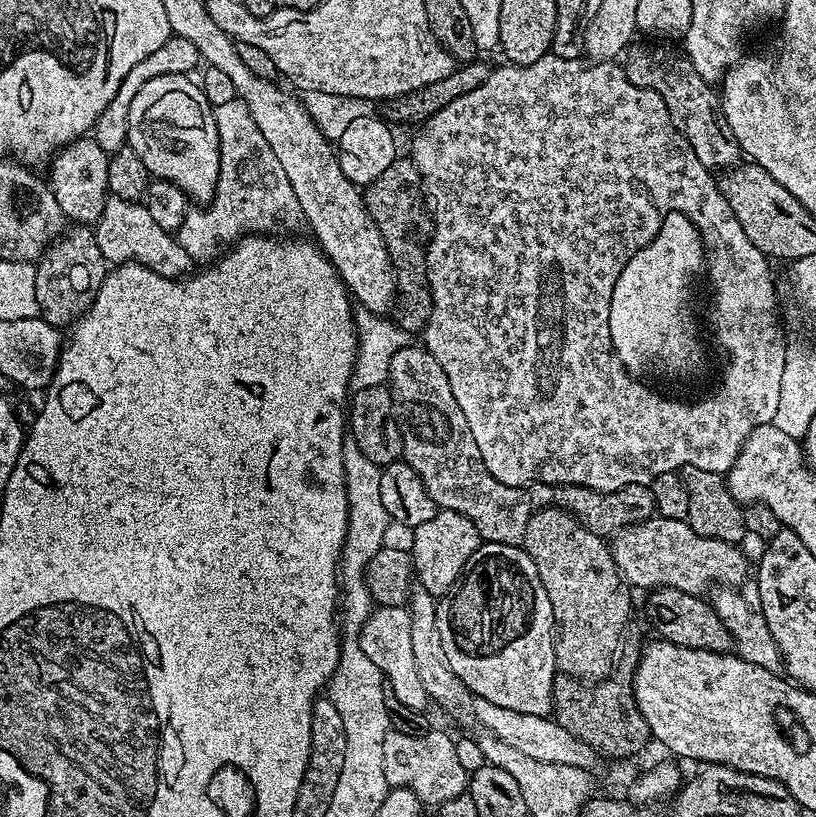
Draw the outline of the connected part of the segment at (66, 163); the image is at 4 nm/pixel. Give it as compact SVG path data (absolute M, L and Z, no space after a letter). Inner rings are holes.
M94 138L73 140L60 149L50 161L52 180L50 187L58 206L62 206L65 221L76 226L94 226L102 218L102 210L109 198L108 157L110 153L102 150Z

